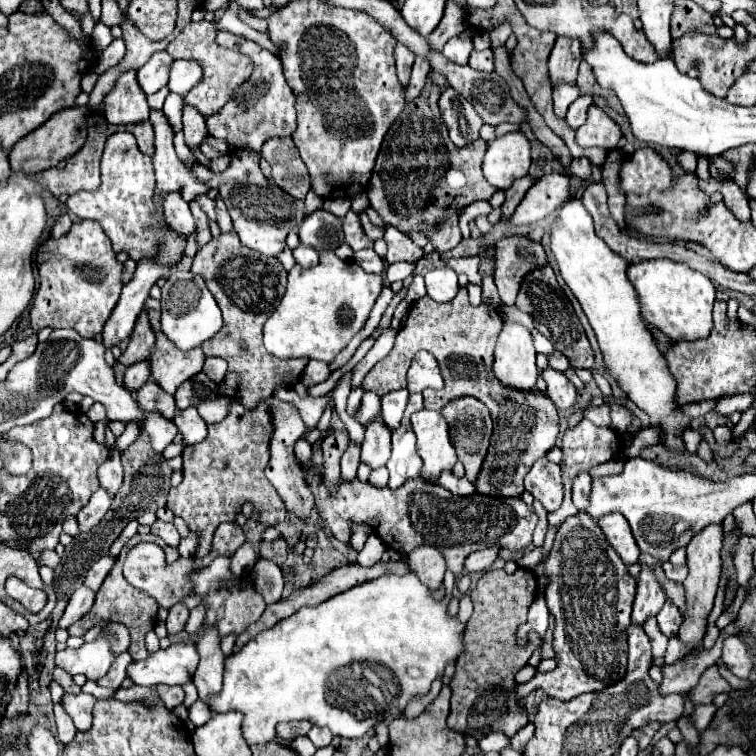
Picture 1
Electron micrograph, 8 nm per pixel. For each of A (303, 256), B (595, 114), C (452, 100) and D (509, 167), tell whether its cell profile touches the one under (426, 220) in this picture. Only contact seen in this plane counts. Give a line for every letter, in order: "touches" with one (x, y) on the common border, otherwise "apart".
A: apart
B: apart
C: touches (447, 129)
D: touches (482, 170)

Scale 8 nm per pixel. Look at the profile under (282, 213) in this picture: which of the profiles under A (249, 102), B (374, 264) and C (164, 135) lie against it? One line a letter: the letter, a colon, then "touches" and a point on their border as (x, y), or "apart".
A: touches (246, 150)
B: apart
C: touches (201, 178)

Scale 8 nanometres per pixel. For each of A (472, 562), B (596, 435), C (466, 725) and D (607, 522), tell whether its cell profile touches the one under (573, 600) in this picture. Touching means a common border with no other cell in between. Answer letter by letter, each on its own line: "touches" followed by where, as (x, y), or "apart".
A: apart
B: touches (567, 518)
C: touches (515, 693)
D: touches (610, 544)

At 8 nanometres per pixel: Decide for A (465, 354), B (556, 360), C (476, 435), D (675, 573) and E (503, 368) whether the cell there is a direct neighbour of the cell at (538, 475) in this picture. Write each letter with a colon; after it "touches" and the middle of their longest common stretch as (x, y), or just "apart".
A: touches (529, 469)
B: apart
C: apart
D: apart
E: apart

